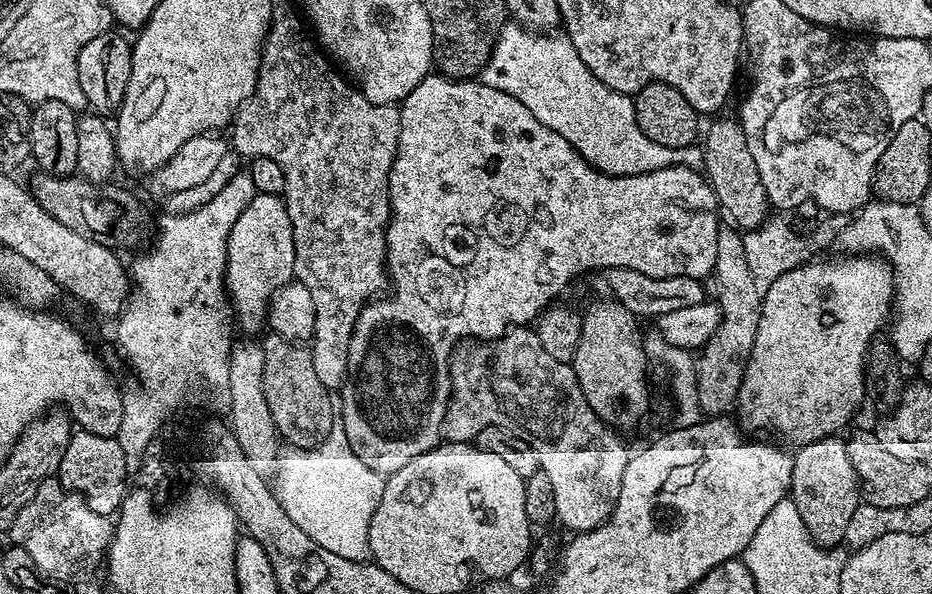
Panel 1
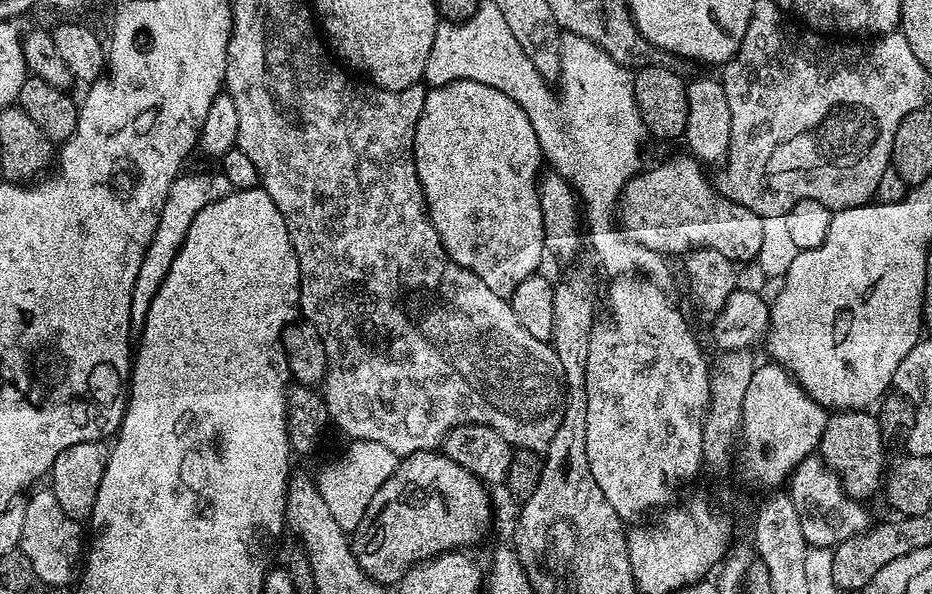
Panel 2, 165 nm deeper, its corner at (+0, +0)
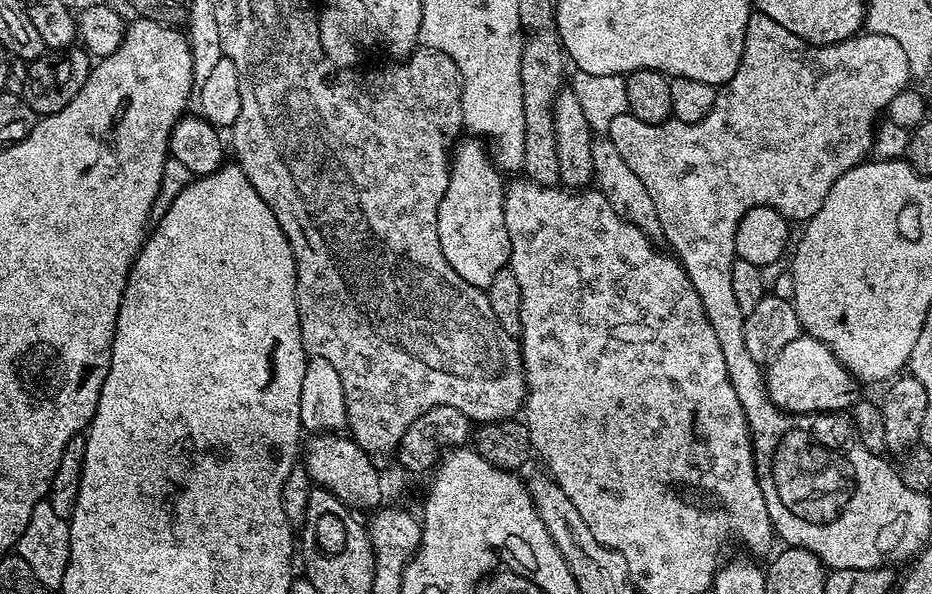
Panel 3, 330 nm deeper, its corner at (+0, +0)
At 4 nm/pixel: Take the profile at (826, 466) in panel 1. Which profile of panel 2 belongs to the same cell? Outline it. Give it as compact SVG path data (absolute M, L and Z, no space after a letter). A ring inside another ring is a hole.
M845 408L831 413L826 422L826 430L820 439L818 455L829 468L835 472L842 482L844 492L861 502L879 493L882 481L886 476L886 463L884 455L886 449L882 442L882 430L879 419L871 416L871 411L863 408Z

